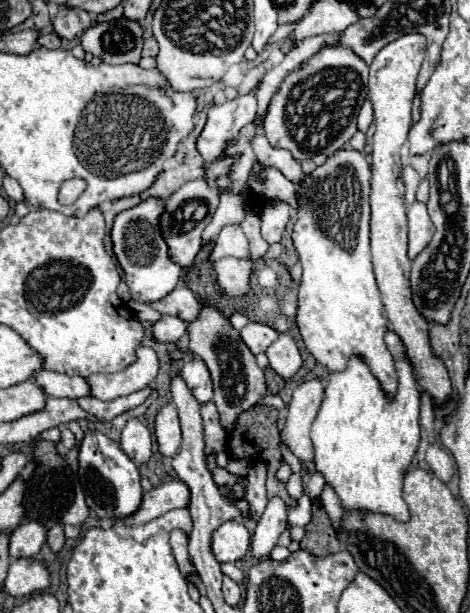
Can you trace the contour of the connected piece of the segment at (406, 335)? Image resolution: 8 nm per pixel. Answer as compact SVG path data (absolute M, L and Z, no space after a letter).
M404 34L398 40L384 46L374 62L370 64L370 82L368 96L374 106L374 124L376 132L370 140L372 146L372 220L370 220L370 246L372 246L372 264L376 282L382 294L384 316L390 320L390 328L402 338L408 358L416 368L416 380L422 392L428 392L436 404L450 398L452 386L448 370L440 358L430 348L428 324L416 310L410 290L410 258L406 254L406 202L404 202L404 182L402 182L402 162L400 148L406 142L408 130L412 126L412 100L414 84L422 60L426 56L426 40L420 34Z

